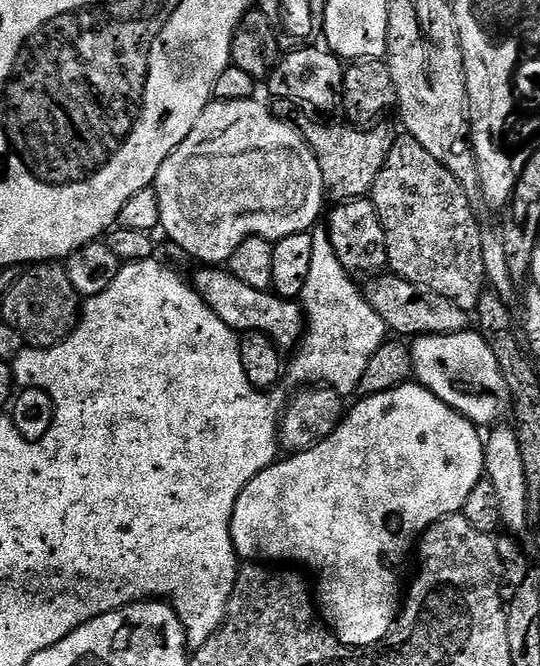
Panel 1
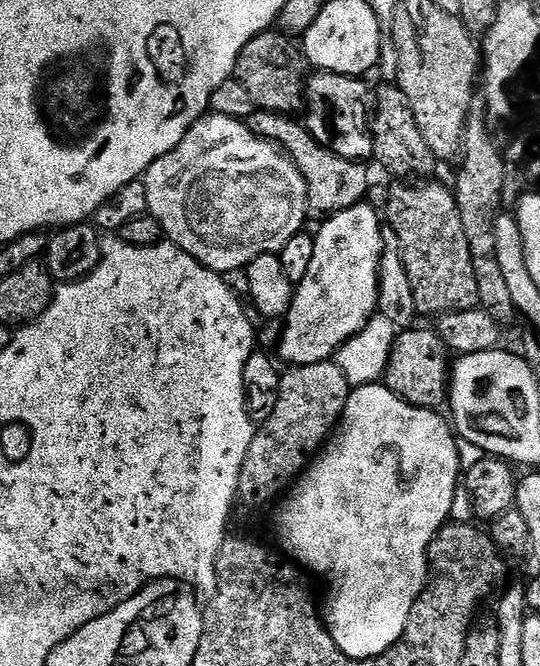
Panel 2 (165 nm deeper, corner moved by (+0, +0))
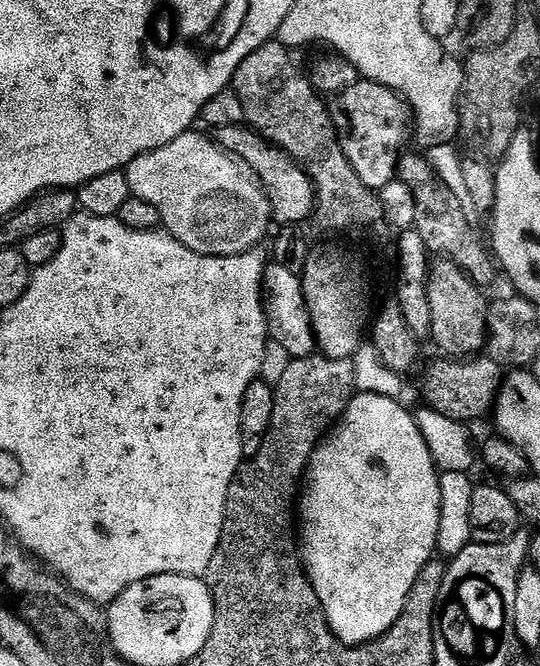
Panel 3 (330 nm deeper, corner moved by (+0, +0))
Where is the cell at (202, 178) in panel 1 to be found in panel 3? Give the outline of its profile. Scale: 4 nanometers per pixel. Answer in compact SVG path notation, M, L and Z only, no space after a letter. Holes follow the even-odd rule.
M196 130L182 133L158 150L143 152L126 165L126 171L132 194L158 209L161 225L168 235L203 256L237 256L251 252L260 246L264 235L266 240L268 227L273 227L272 207L260 181L236 157L223 152L215 139L208 137L207 140Z

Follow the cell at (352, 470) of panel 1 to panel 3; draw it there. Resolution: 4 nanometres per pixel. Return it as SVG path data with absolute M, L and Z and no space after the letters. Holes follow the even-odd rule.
M362 392L353 396L332 431L313 450L308 470L304 473L302 491L298 496L298 544L300 547L298 555L313 590L318 594L328 625L332 627L333 634L344 644L353 646L369 644L371 640L377 640L379 636L386 634L386 630L390 630L390 626L398 622L406 606L410 586L414 586L414 578L418 578L420 571L427 566L429 560L433 559L437 551L439 507L442 505L439 490L440 477L436 463L432 460L432 455L426 446L426 440L422 438L418 430L415 415L411 411L407 412L402 405L400 400L387 400L378 394Z

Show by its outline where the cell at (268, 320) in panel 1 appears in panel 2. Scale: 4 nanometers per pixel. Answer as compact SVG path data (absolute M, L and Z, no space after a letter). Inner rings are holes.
M361 202L350 206L346 210L342 210L338 214L328 217L319 225L320 229L315 229L314 235L316 241L314 242L314 258L310 261L310 270L306 270L306 278L302 278L302 282L295 285L292 293L292 305L288 310L286 323L288 325L284 328L284 333L281 331L278 336L278 353L279 359L285 360L285 365L295 366L297 364L317 364L323 360L332 360L335 357L336 351L350 338L354 338L354 334L358 334L364 327L366 327L372 320L372 317L377 315L376 303L378 302L378 266L380 265L380 258L384 253L384 241L386 234L380 230L382 228L382 216L375 212L374 209L368 205L368 202Z

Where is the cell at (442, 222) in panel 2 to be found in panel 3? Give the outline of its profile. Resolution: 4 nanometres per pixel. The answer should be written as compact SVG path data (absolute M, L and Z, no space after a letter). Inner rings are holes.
M440 258L429 267L428 293L430 294L431 343L441 348L448 358L472 358L486 348L489 297L469 280L468 276L447 260Z

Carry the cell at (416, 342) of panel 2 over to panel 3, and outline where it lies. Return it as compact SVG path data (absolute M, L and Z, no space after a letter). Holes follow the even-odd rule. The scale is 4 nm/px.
M486 354L477 355L467 362L456 358L439 358L424 372L420 380L420 392L424 395L423 403L446 418L469 422L480 420L493 411L496 393L500 391L502 369Z

